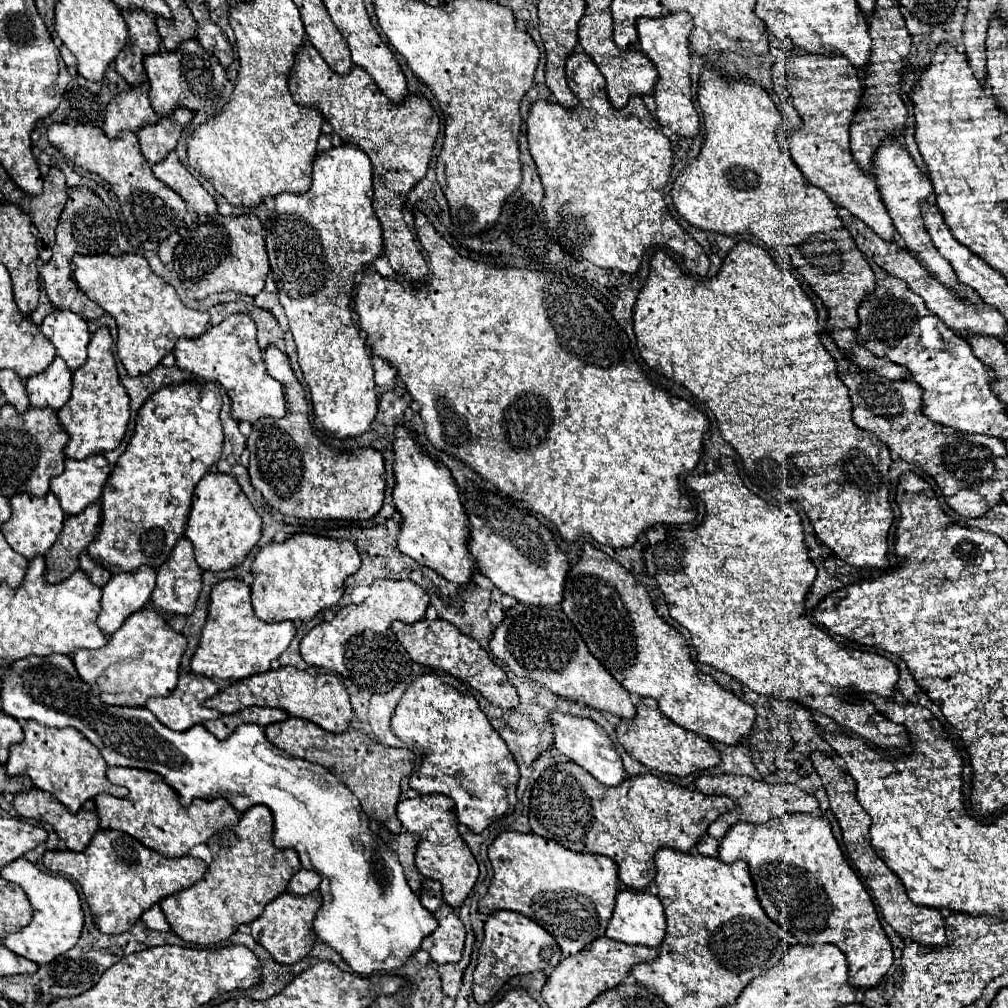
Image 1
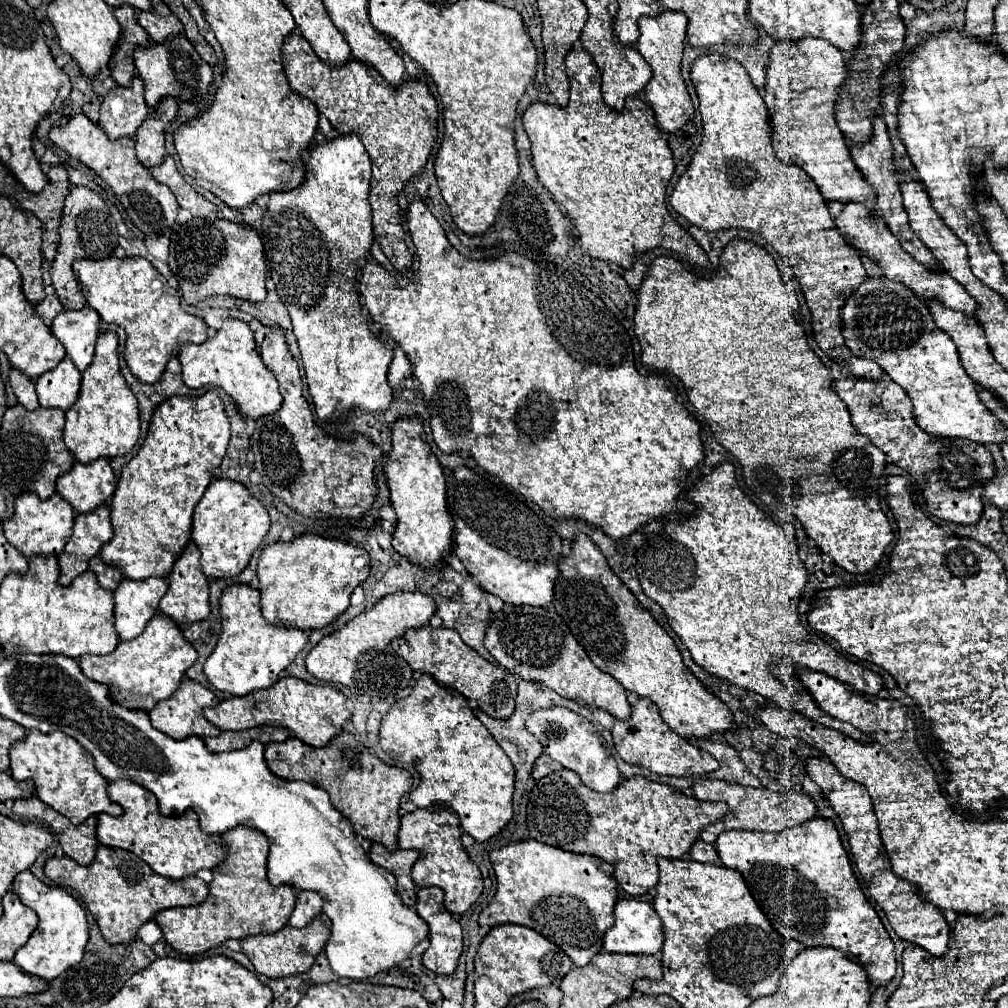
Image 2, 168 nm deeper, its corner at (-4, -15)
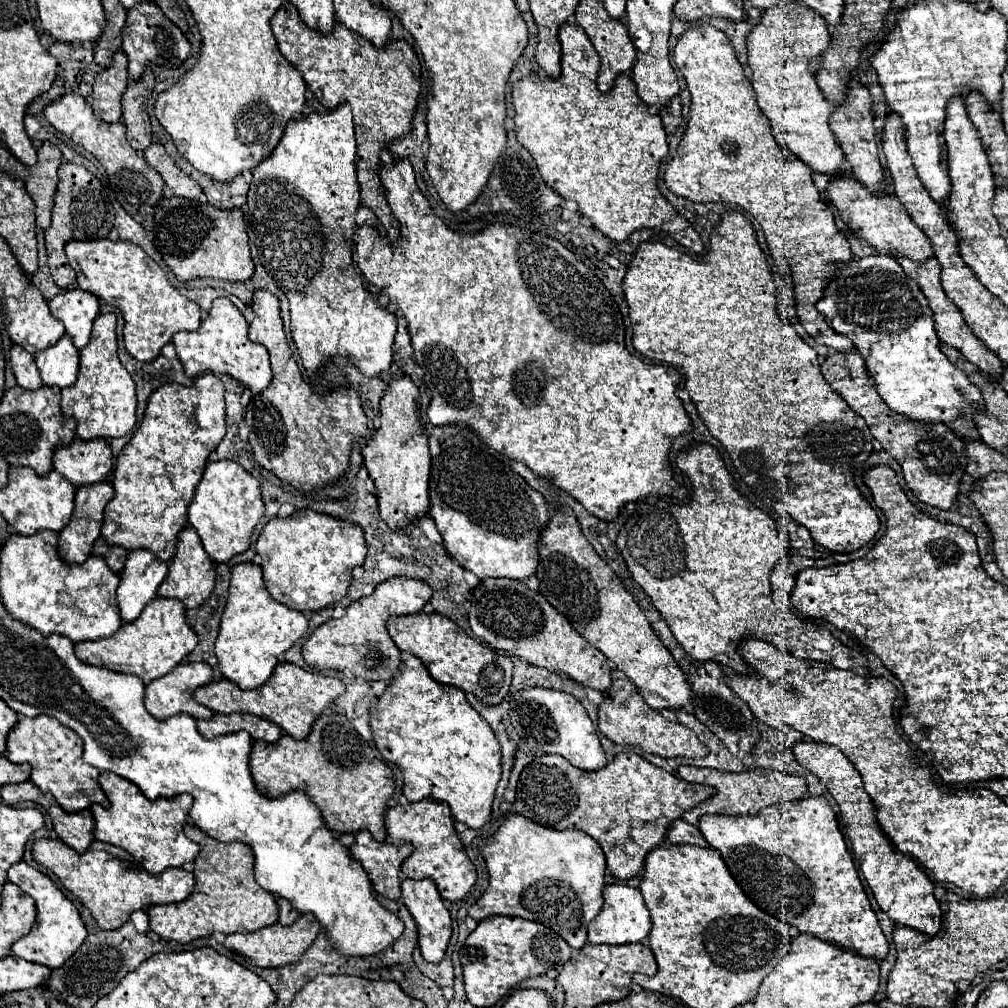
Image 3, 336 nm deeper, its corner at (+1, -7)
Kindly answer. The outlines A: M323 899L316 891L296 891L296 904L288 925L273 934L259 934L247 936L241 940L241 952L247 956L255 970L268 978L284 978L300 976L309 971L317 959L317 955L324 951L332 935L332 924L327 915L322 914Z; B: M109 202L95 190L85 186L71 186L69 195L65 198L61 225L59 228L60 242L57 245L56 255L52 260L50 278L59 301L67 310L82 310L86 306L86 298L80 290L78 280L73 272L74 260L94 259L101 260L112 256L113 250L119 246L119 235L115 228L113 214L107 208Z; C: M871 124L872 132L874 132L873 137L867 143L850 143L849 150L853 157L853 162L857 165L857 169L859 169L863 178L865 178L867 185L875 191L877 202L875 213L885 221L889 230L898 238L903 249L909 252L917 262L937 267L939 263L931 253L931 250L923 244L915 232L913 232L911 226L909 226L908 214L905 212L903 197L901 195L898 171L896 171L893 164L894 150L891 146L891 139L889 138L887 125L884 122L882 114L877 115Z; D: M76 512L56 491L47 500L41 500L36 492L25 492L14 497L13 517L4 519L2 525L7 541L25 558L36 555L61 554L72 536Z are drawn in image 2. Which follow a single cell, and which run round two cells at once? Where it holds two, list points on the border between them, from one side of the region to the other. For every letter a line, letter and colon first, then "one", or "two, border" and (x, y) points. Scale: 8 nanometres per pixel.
A: two, border (321, 913), (304, 927), (288, 925)
B: one
C: one
D: one

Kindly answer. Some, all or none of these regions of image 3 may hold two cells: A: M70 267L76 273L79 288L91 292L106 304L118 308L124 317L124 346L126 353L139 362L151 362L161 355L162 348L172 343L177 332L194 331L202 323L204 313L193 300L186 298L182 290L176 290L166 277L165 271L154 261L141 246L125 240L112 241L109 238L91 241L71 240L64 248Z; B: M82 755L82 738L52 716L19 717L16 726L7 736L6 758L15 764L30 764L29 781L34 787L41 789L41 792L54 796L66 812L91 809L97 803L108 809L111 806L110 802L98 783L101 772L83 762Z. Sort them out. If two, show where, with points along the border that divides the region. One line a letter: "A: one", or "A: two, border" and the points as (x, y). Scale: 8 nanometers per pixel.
A: one
B: one

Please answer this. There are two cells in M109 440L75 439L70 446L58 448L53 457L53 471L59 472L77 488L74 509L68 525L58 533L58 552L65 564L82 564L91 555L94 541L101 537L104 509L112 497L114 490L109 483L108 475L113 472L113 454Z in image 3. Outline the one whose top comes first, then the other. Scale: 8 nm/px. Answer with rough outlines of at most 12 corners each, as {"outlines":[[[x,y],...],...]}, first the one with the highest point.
{"outlines":[[[75,439],[58,448],[53,471],[77,488],[113,472],[109,440]],[[111,483],[75,492],[58,533],[65,564],[82,564],[101,537]]]}

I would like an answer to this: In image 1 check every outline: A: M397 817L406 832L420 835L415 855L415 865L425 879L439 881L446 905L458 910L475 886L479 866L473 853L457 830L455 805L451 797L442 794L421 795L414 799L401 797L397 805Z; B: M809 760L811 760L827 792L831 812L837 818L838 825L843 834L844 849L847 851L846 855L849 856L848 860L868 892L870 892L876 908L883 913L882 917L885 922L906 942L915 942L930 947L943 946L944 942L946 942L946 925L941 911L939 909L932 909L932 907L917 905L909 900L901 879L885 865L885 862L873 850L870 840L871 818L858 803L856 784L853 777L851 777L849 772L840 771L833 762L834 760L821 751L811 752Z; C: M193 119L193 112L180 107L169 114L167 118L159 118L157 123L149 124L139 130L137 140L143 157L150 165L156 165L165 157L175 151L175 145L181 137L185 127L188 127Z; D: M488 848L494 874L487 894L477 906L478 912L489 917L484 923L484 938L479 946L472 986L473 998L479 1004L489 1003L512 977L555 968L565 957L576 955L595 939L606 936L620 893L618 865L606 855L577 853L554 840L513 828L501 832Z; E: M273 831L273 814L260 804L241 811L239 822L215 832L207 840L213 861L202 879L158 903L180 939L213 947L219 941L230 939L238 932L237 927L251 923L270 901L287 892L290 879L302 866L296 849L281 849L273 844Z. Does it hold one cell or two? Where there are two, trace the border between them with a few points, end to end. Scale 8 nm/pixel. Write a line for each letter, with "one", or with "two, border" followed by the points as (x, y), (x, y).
A: one
B: one
C: one
D: two, border (488, 915), (496, 910), (508, 909), (528, 916), (541, 926), (558, 944), (563, 958)
E: one

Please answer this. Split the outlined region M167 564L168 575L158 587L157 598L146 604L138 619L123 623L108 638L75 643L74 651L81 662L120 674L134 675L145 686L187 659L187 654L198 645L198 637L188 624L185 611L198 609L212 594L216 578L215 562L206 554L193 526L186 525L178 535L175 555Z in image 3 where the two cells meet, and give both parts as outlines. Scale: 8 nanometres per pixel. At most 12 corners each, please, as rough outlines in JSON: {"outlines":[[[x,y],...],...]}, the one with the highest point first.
{"outlines":[[[193,526],[178,535],[157,597],[198,609],[215,588],[215,562]],[[154,598],[81,662],[148,685],[198,645],[179,600]]]}

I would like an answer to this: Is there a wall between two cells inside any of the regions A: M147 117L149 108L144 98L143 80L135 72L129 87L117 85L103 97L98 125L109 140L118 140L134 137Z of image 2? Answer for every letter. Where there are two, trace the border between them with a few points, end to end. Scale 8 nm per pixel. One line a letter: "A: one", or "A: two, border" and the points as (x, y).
A: one

